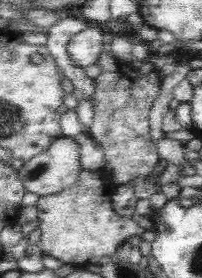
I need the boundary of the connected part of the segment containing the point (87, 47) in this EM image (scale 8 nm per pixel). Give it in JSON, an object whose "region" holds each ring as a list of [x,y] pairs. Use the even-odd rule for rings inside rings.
{"region":[[[97,28],[86,29],[74,35],[66,50],[71,63],[80,69],[86,69],[88,65],[94,65],[98,54],[103,49],[103,31]]]}

